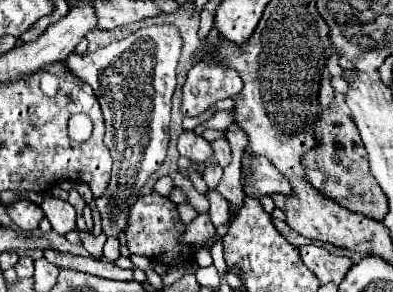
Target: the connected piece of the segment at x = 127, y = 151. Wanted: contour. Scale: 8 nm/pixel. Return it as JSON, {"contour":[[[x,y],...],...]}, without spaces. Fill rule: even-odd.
{"contour":[[[154,24],[140,28],[130,36],[110,42],[94,52],[72,52],[64,66],[70,74],[92,86],[104,120],[106,146],[110,148],[114,166],[106,192],[96,198],[102,232],[120,238],[130,222],[130,206],[146,180],[160,168],[168,150],[168,122],[172,94],[176,90],[176,66],[182,52],[182,36],[174,24]]]}

